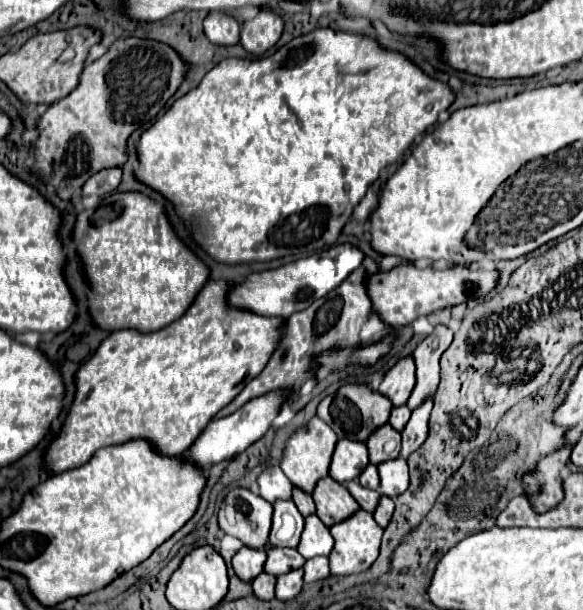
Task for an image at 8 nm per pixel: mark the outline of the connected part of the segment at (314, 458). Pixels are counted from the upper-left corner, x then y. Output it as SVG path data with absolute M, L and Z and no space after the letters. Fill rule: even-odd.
M313 417L307 427L299 429L287 441L287 449L285 449L285 457L283 457L281 469L291 479L291 483L295 487L299 487L299 489L303 489L303 491L307 491L311 495L313 487L317 485L317 481L329 475L329 465L331 465L331 457L333 457L335 445L337 445L337 435L333 433L333 429L329 425L325 425L319 417Z

